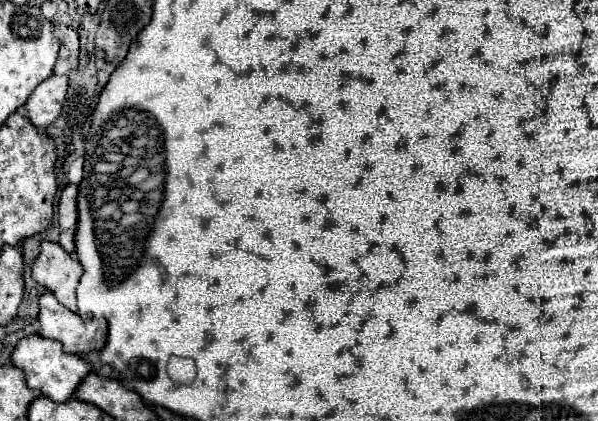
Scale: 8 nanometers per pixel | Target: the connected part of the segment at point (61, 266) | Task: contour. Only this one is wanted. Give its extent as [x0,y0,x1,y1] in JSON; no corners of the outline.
[31,242,83,312]

